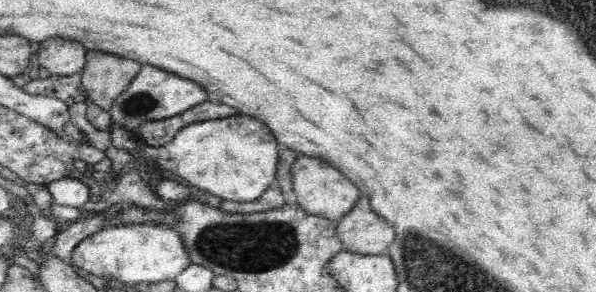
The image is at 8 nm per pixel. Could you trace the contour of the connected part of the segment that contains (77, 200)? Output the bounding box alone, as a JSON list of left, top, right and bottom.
[46,176,93,212]

